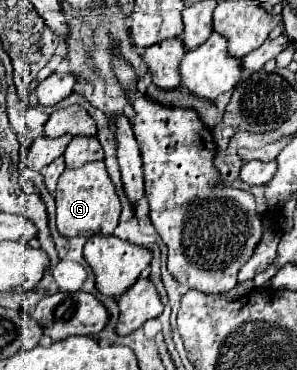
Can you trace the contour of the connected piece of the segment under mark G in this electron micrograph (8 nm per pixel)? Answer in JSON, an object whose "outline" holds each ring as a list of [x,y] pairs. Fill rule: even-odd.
{"outline":[[[90,161],[78,169],[64,169],[56,187],[56,225],[66,237],[76,235],[112,235],[120,219],[120,197],[106,173],[104,161]]]}

